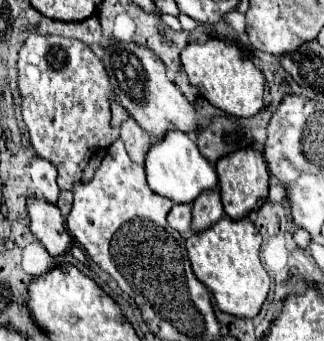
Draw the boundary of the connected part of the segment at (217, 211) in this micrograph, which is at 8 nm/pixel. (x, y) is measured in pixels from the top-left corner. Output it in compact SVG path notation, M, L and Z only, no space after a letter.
M212 188L212 192L202 192L192 206L192 230L210 228L224 216L218 188Z

